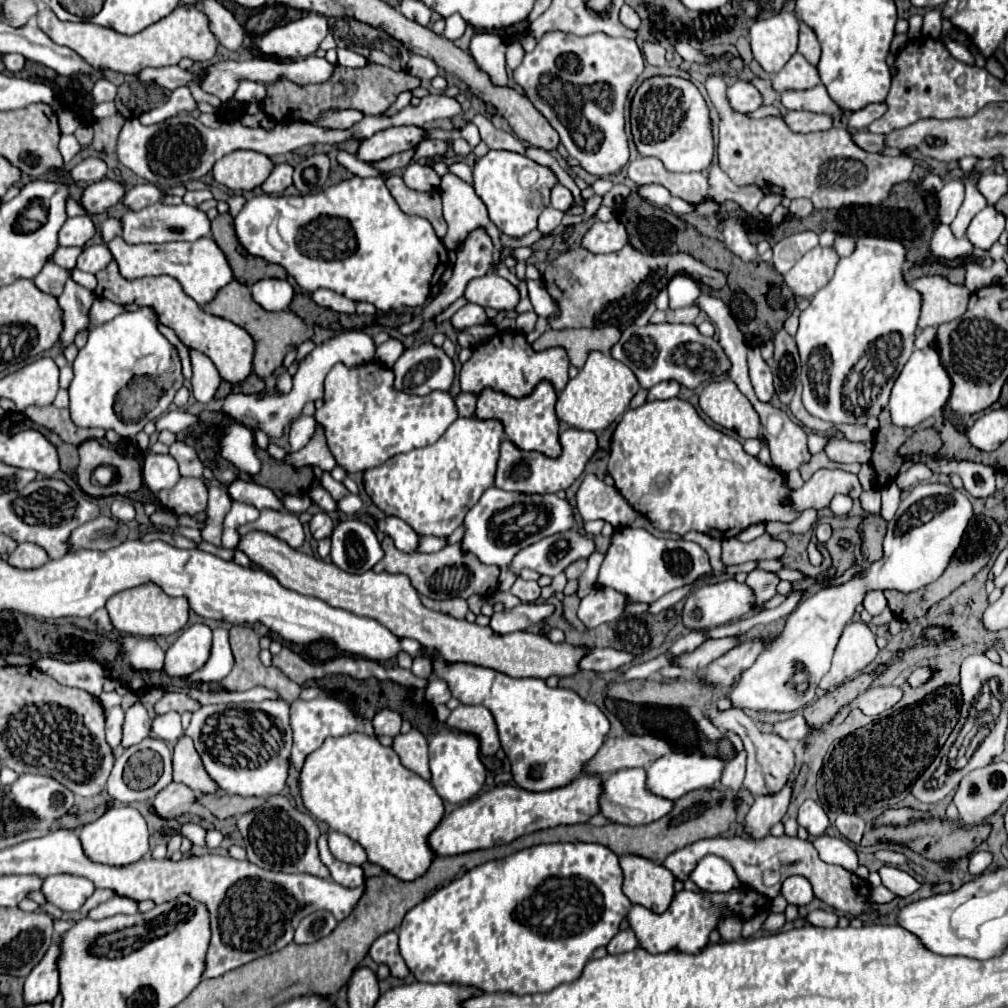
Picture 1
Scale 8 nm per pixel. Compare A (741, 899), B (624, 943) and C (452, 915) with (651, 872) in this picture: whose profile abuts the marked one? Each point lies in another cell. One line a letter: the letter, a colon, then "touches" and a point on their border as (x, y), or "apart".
A: touches (656, 911)
B: apart
C: touches (622, 882)

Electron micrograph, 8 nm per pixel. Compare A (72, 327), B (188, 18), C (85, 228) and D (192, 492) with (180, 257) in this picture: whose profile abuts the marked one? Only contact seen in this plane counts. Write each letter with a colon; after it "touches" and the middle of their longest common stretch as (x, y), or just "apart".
A: apart
B: apart
C: apart
D: apart

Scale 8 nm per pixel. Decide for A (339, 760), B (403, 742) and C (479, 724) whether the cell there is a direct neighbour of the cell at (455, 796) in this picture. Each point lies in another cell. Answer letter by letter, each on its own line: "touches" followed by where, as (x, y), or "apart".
A: touches (436, 791)
B: touches (428, 759)
C: touches (466, 733)

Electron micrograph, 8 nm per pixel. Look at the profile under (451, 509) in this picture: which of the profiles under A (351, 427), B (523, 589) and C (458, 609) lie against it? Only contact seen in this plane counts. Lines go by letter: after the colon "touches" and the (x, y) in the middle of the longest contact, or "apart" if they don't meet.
A: touches (413, 448)
B: apart
C: apart

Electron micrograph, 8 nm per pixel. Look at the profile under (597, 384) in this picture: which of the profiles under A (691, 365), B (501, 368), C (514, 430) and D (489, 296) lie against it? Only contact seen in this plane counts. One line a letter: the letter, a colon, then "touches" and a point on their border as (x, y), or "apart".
A: touches (627, 367)
B: touches (564, 387)
C: touches (555, 410)
D: apart

